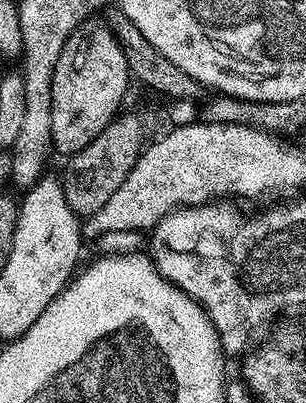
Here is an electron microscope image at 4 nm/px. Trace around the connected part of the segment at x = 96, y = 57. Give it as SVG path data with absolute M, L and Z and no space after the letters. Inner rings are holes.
M99 19L79 22L73 35L69 35L53 71L51 144L56 154L70 155L89 147L124 108L123 96L129 82L125 51L111 26L95 20Z

